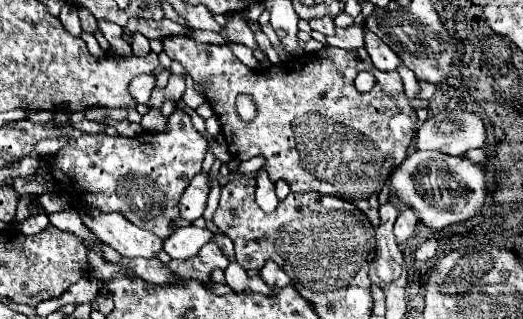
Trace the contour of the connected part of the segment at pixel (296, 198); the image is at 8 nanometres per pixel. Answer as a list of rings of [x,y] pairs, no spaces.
[[[242,175],[234,181],[228,181],[222,187],[220,205],[212,217],[216,227],[234,241],[236,261],[244,269],[260,269],[268,259],[284,267],[284,257],[276,253],[276,241],[280,241],[280,233],[284,233],[284,229],[288,229],[292,221],[304,221],[304,217],[316,217],[316,213],[356,213],[356,217],[360,217],[360,209],[356,209],[350,201],[320,193],[290,193],[284,201],[280,201],[278,211],[264,213],[254,201],[254,191],[256,191],[256,179]]]

